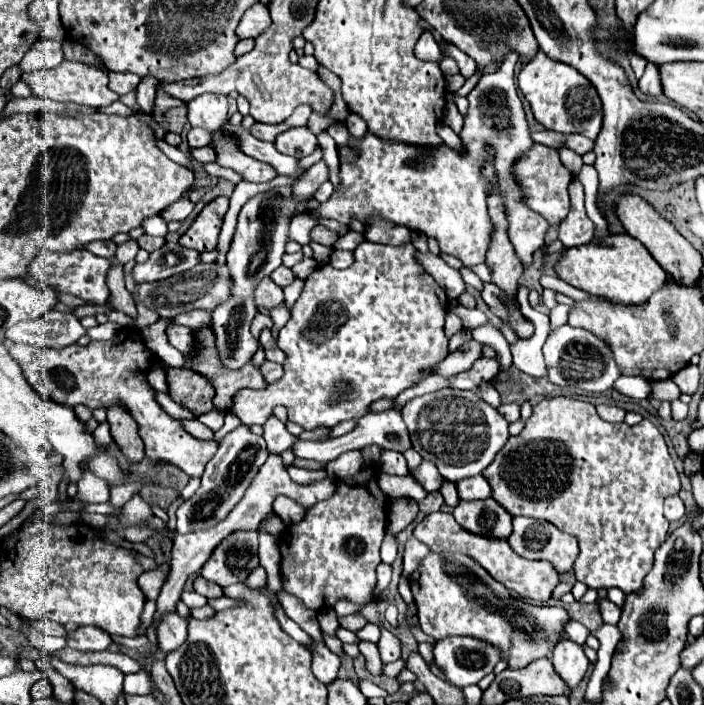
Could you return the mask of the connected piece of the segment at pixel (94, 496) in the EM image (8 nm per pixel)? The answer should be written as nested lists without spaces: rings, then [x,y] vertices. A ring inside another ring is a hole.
[[[83,464],[83,474],[77,480],[77,488],[79,488],[77,500],[83,500],[87,504],[89,502],[109,502],[109,484],[97,478],[95,474],[91,474],[85,464]]]

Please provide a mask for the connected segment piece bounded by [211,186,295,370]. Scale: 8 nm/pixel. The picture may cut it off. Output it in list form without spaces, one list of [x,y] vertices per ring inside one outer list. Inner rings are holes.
[[[283,186],[271,192],[263,192],[253,196],[239,212],[239,224],[227,252],[227,268],[231,278],[231,296],[225,304],[219,304],[213,310],[211,332],[215,336],[215,344],[219,350],[219,360],[223,368],[237,370],[243,368],[259,348],[259,340],[251,336],[249,326],[257,314],[257,304],[253,300],[253,288],[269,276],[277,266],[281,266],[281,258],[285,252],[285,244],[289,240],[289,214],[293,212],[293,196],[291,186]]]

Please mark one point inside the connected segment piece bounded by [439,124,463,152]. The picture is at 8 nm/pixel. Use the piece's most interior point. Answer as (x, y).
(449, 137)

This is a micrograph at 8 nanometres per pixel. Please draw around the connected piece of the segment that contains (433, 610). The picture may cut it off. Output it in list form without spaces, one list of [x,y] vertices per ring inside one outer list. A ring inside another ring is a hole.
[[[431,552],[410,576],[410,586],[417,618],[425,634],[435,640],[445,636],[475,636],[497,644],[509,668],[523,668],[537,658],[549,656],[555,644],[565,636],[569,614],[563,608],[533,606],[511,598],[503,584],[465,554],[445,552],[445,556],[441,556]]]

